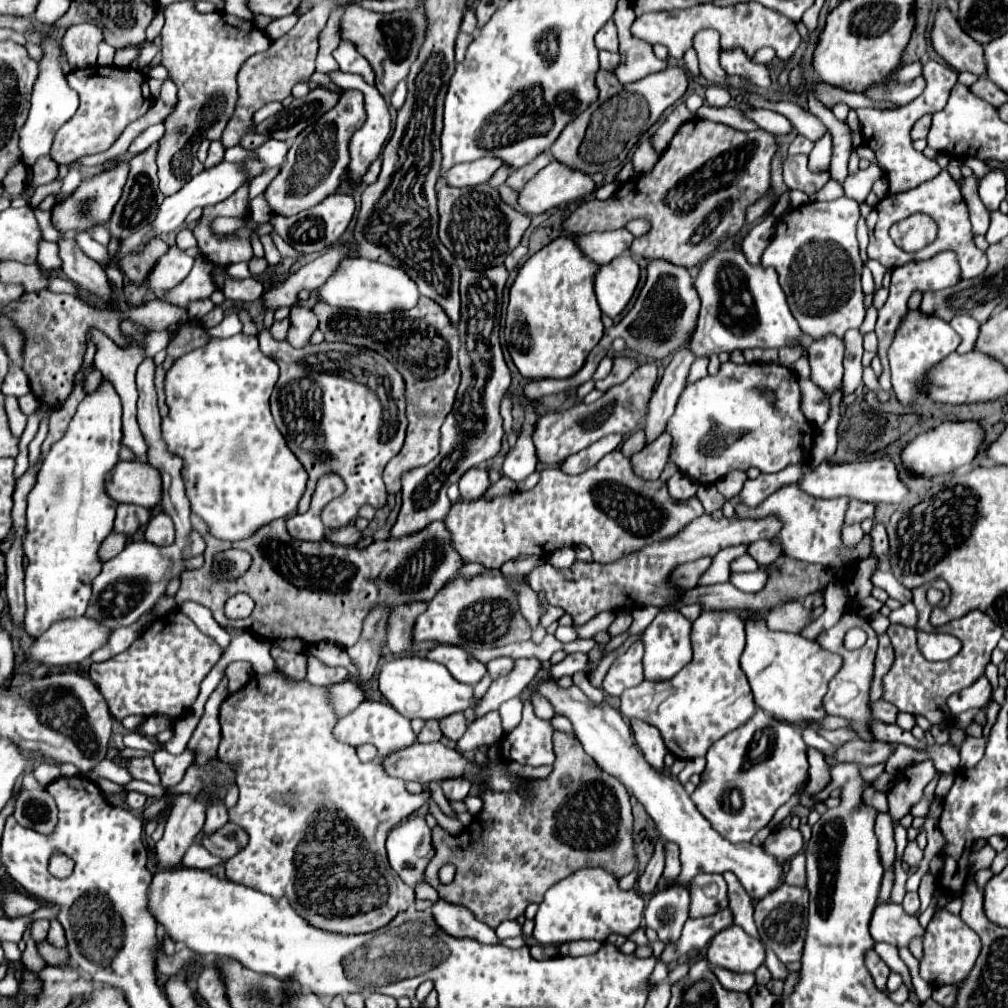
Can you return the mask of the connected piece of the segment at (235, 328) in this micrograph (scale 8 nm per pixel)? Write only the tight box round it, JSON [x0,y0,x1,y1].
[207,314,243,338]

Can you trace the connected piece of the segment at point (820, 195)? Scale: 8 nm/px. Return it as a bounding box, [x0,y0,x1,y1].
[809,180,843,202]

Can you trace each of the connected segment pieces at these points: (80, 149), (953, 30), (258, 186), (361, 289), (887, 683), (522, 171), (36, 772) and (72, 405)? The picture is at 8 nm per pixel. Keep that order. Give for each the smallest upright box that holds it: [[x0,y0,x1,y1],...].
[[51,66,153,164],[931,8,985,76],[249,168,279,200],[319,258,421,314],[883,580,1003,724],[505,154,553,192],[33,764,61,786],[41,380,87,454]]

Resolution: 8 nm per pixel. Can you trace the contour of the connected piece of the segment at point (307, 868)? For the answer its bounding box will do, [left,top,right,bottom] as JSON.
[217,672,431,934]

